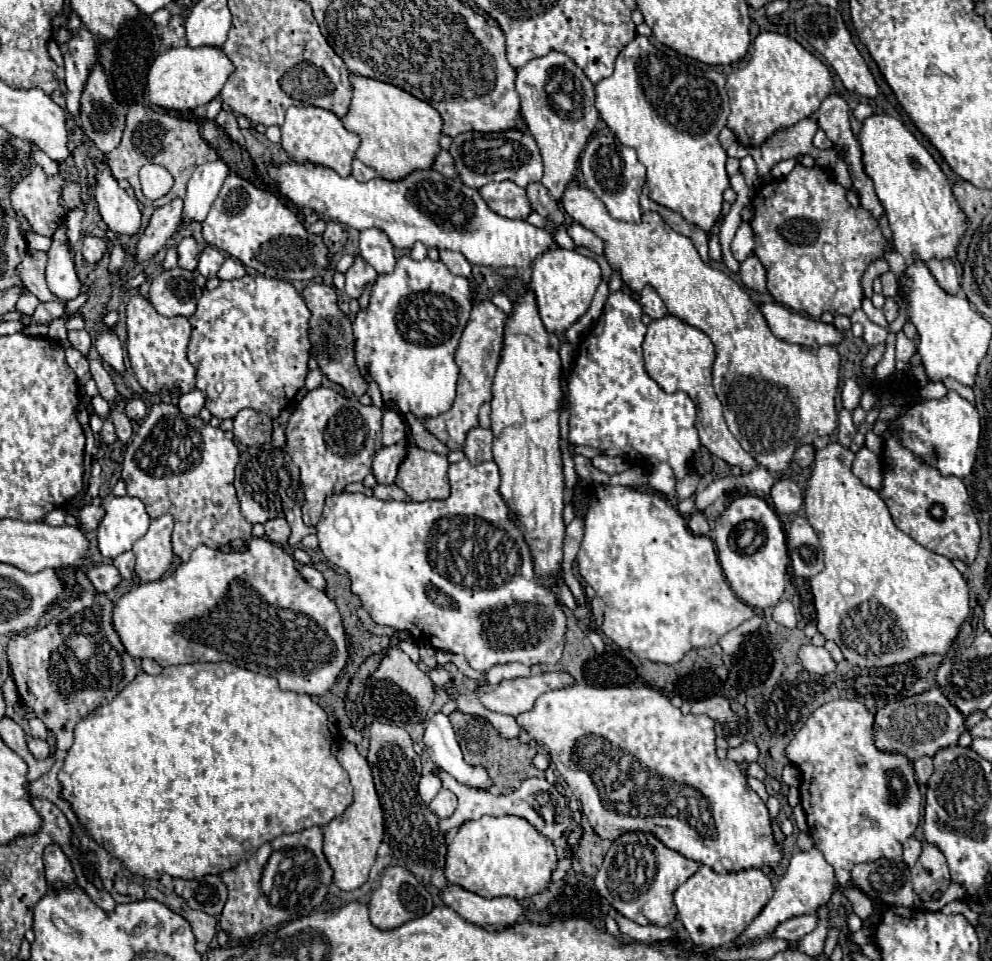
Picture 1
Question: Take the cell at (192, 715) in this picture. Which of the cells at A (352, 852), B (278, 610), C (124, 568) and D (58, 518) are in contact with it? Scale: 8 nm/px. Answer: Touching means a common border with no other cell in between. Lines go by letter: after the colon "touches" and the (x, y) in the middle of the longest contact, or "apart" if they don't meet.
A: touches (349, 781)
B: touches (244, 668)
C: apart
D: apart

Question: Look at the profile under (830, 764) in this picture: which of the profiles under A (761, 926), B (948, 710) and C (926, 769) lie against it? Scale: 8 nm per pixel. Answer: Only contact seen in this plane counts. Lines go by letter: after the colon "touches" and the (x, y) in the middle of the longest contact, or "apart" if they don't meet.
A: touches (829, 863)
B: touches (886, 750)
C: touches (915, 775)

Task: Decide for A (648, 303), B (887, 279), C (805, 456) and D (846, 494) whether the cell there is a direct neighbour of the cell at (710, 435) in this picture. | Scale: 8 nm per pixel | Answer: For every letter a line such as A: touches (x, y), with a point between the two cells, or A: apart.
A: touches (660, 317)
B: apart
C: apart
D: apart

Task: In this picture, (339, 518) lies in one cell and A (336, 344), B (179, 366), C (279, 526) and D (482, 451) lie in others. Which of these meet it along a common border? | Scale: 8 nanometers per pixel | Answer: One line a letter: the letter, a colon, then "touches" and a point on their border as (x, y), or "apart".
A: apart
B: apart
C: apart
D: touches (477, 463)

